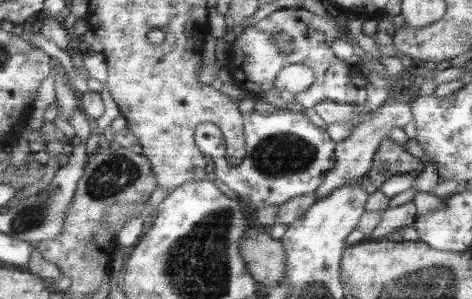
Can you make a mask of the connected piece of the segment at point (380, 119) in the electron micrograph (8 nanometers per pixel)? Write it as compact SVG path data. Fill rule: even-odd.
M394 99L388 103L382 103L376 110L373 110L373 114L366 121L354 127L346 139L335 144L334 165L324 174L320 185L313 191L315 199L326 197L336 187L342 187L357 179L363 179L365 173L370 169L378 145L388 137L388 130L395 127L403 128L406 123L411 121L413 120L410 105L396 102Z

